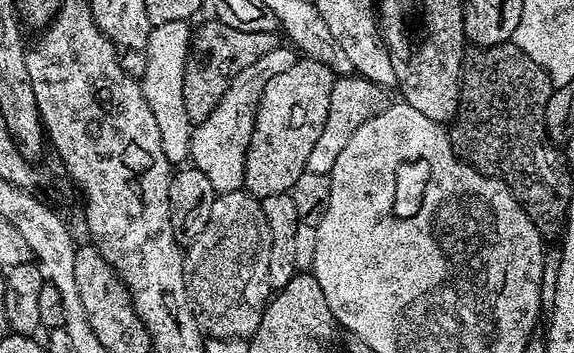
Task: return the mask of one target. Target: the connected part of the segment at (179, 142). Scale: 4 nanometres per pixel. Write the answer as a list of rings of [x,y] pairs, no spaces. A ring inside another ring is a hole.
[[[168,22],[153,26],[147,40],[147,66],[139,79],[141,91],[159,124],[159,140],[170,164],[186,161],[191,148],[194,123],[183,108],[183,72],[189,59],[191,26],[189,22]]]

